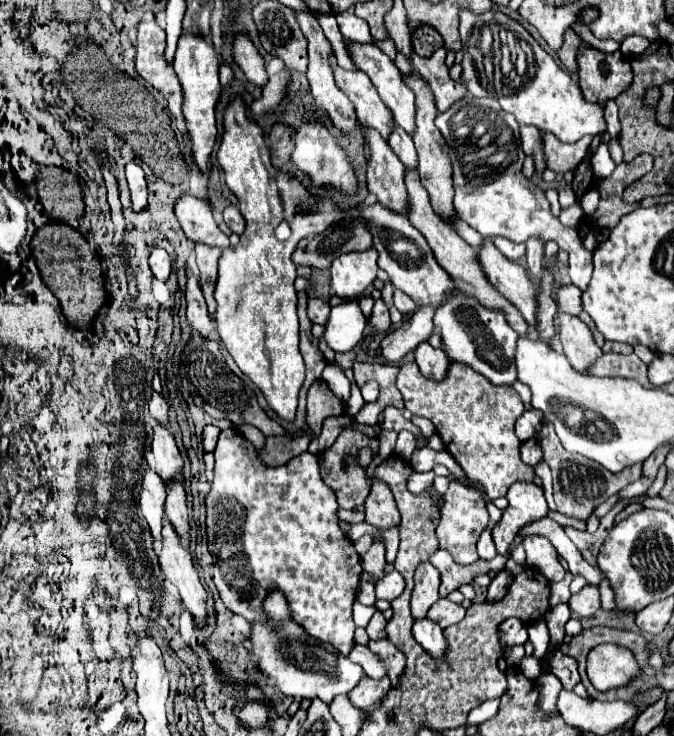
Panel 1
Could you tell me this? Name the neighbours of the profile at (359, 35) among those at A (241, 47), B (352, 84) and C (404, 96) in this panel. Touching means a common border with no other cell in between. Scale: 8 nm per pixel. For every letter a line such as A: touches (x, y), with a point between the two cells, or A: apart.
A: apart
B: apart
C: touches (359, 42)

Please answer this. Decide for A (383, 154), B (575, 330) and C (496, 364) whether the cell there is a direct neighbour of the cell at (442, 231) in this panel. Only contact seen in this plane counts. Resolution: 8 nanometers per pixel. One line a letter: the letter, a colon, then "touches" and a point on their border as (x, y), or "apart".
A: touches (406, 190)
B: apart
C: touches (492, 308)

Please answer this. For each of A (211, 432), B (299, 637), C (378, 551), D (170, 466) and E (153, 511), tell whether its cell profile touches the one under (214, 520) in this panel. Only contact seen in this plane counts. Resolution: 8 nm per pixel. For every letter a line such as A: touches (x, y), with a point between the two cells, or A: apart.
A: touches (216, 441)
B: touches (295, 620)
C: touches (360, 563)
D: apart
E: apart

